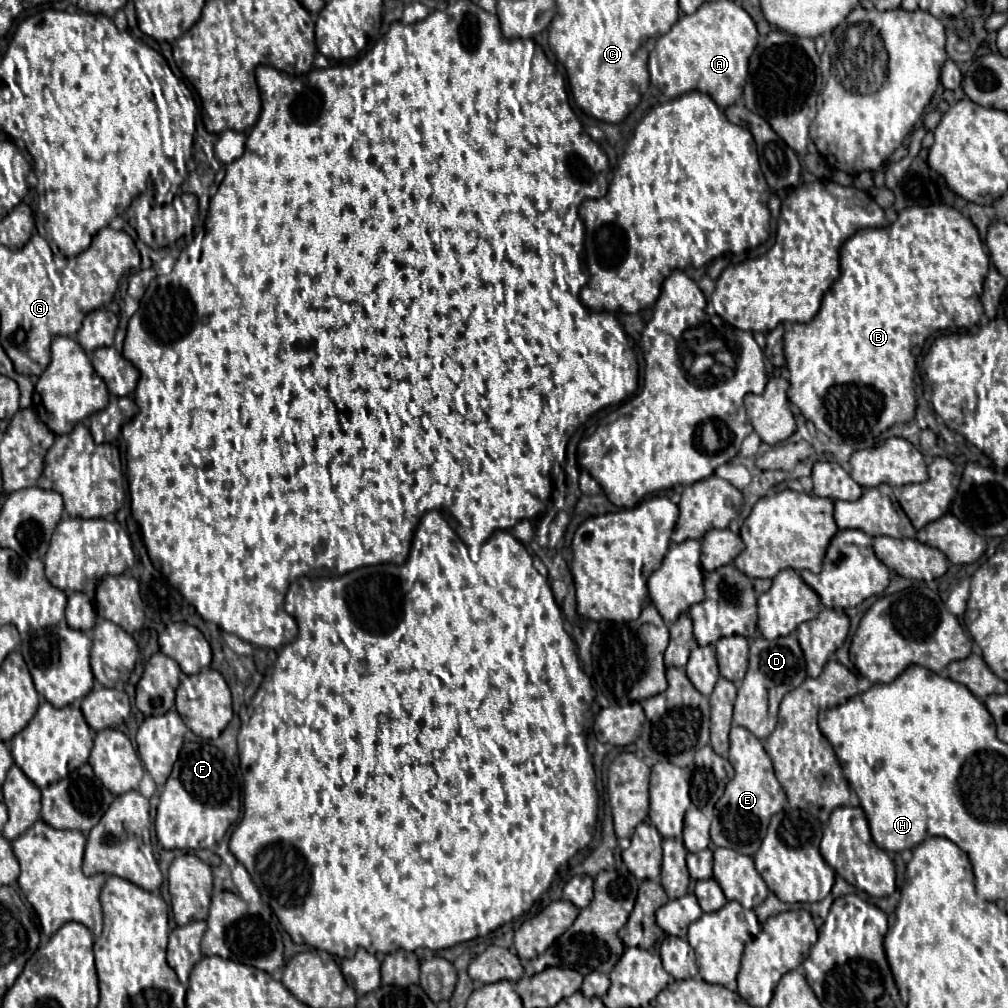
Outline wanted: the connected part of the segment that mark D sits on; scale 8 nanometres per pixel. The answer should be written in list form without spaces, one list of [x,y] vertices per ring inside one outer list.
[[[794,635],[778,637],[774,641],[750,641],[750,663],[738,697],[734,701],[734,723],[752,731],[758,739],[766,739],[778,719],[778,705],[782,697],[796,689],[806,679],[806,661],[800,643]]]

